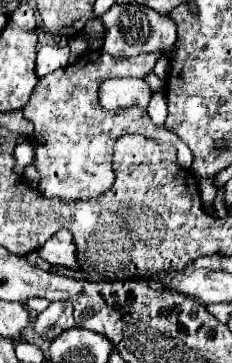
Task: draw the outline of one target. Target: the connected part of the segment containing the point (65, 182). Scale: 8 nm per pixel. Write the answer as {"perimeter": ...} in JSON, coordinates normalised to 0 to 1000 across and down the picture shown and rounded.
{"perimeter":[[[371,138],[328,176],[198,204],[147,242],[121,287],[95,298],[103,325],[138,331],[147,369],[164,380],[155,457],[172,474],[164,523],[198,545],[250,545],[267,556],[336,556],[422,545],[491,507],[491,468],[474,452],[483,402],[526,369],[603,369],[681,397],[741,397],[759,408],[767,452],[819,468],[836,424],[828,413],[707,347],[664,347],[638,309],[586,292],[500,309],[448,309],[422,287],[422,237],[500,209],[621,215],[655,198],[672,165],[698,149],[603,149],[586,160],[491,160],[448,138]]]}

